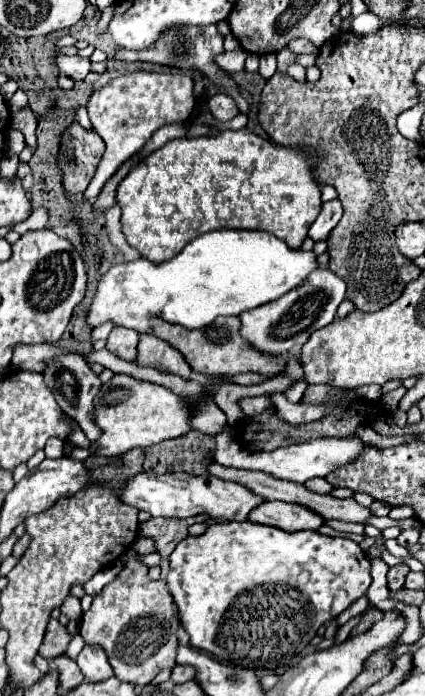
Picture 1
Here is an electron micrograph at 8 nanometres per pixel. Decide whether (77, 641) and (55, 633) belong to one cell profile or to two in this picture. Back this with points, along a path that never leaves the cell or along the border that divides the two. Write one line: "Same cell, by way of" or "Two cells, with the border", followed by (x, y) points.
Two cells, with the border (65, 655), (68, 645), (70, 644), (73, 636)

